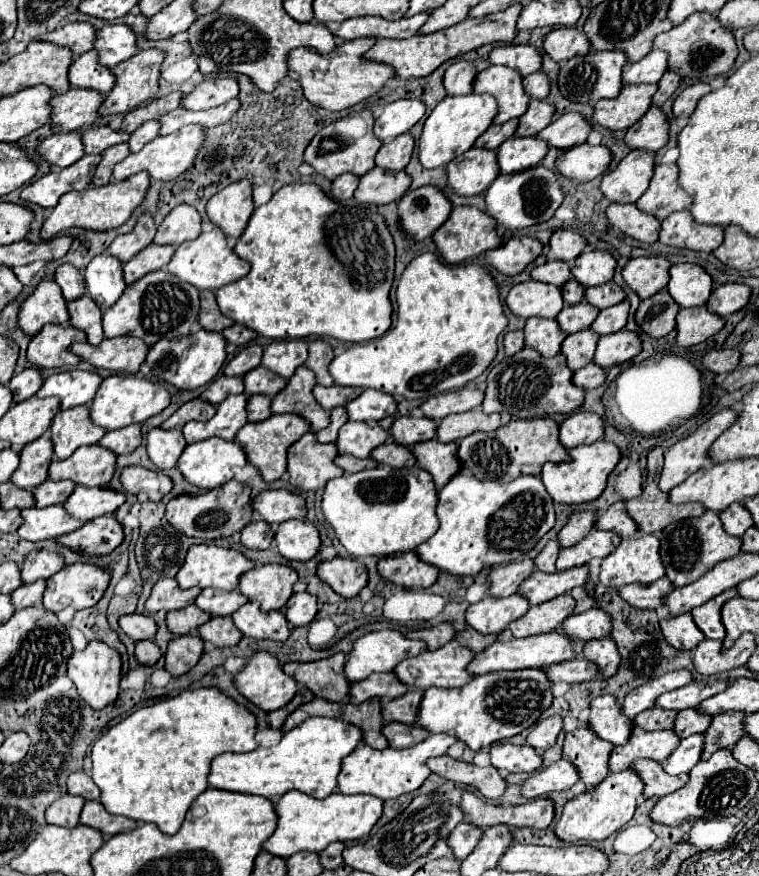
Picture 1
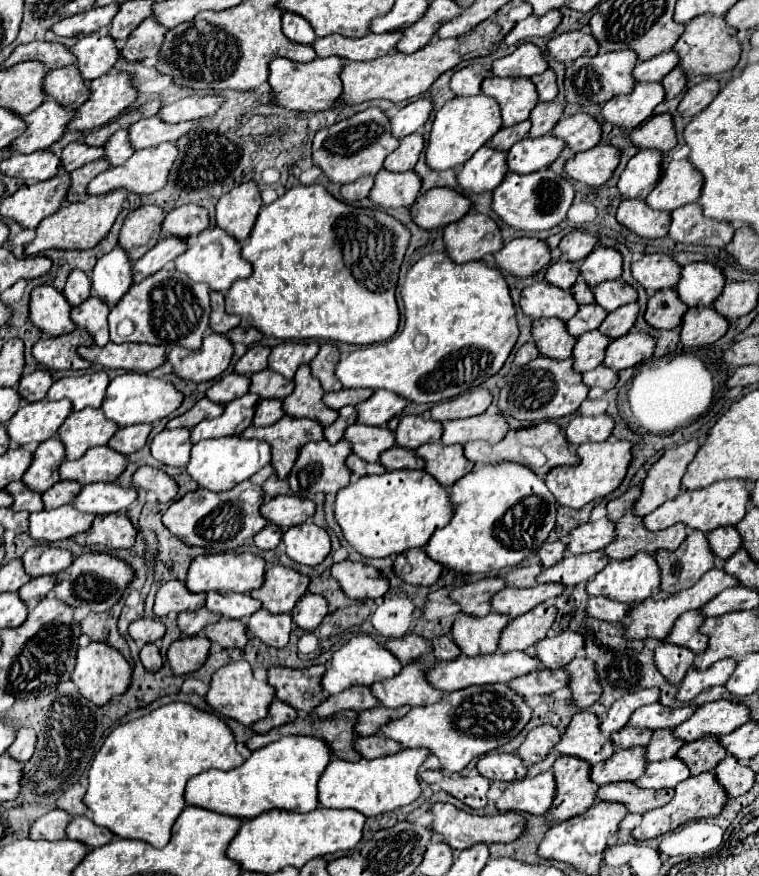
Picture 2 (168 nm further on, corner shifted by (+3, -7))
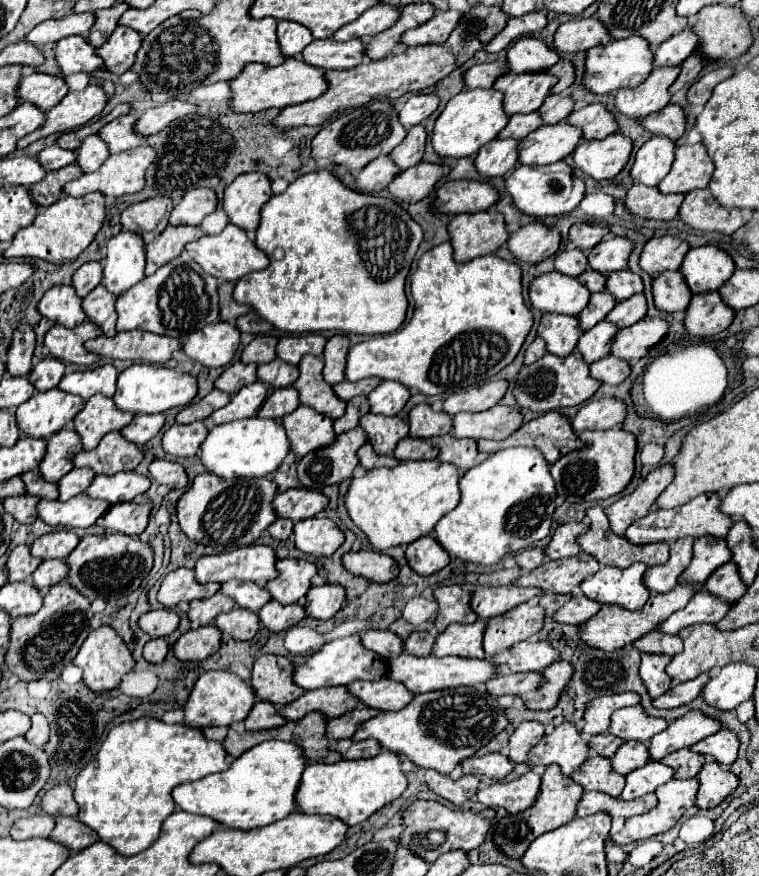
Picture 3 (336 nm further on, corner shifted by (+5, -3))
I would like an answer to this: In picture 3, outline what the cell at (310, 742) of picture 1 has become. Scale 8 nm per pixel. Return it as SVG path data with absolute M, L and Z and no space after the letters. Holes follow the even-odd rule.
M282 740L262 742L236 758L230 768L220 774L210 774L198 782L178 784L172 790L172 800L184 812L208 816L228 828L252 830L278 822L296 808L294 794L304 768L304 752L300 752L296 744Z

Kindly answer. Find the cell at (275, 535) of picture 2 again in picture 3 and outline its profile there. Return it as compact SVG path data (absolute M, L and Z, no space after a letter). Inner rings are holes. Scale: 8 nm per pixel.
M278 518L278 520L268 528L268 532L270 532L272 538L276 538L276 540L288 540L288 536L292 534L292 526L294 526L292 520L288 520L288 518Z

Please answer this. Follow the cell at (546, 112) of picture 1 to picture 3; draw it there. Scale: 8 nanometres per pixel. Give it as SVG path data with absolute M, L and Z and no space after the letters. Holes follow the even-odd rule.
M550 94L538 112L540 112L544 124L558 124L572 112L572 108L574 108L574 100L570 96Z

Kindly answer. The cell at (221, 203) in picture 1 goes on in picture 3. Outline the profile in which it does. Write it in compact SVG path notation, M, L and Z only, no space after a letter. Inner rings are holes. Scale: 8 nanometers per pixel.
M240 174L224 192L224 210L232 224L240 226L250 238L254 238L260 224L260 208L270 196L270 178L266 174Z

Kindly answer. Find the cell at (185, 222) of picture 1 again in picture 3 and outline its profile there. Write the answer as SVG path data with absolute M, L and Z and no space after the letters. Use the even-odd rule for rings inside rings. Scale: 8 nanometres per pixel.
M192 188L184 194L184 198L174 206L170 224L192 224L198 226L204 216L216 210L216 192L212 188Z

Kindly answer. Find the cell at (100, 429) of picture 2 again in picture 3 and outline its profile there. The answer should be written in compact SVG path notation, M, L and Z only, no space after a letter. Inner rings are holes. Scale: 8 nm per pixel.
M96 394L86 402L84 410L74 418L74 430L80 434L84 450L92 450L98 446L102 436L106 436L112 430L122 430L132 422L132 418L134 414L116 408L112 398Z

